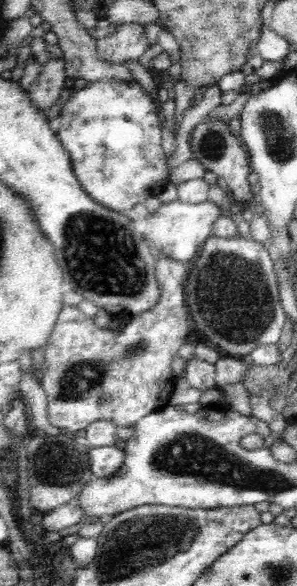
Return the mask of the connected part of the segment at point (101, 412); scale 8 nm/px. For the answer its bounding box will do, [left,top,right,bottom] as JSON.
[40,251,190,436]

